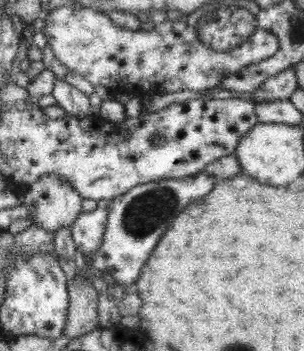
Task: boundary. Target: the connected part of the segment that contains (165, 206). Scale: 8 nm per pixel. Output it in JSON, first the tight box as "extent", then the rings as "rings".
{"extent":[92,171,216,290],"rings":[[[201,171],[194,176],[167,178],[136,185],[128,193],[115,197],[109,202],[103,242],[92,263],[94,270],[97,274],[102,274],[107,279],[133,290],[141,267],[144,267],[158,240],[170,227],[173,219],[192,201],[206,197],[216,183],[215,177],[206,171]]]}

